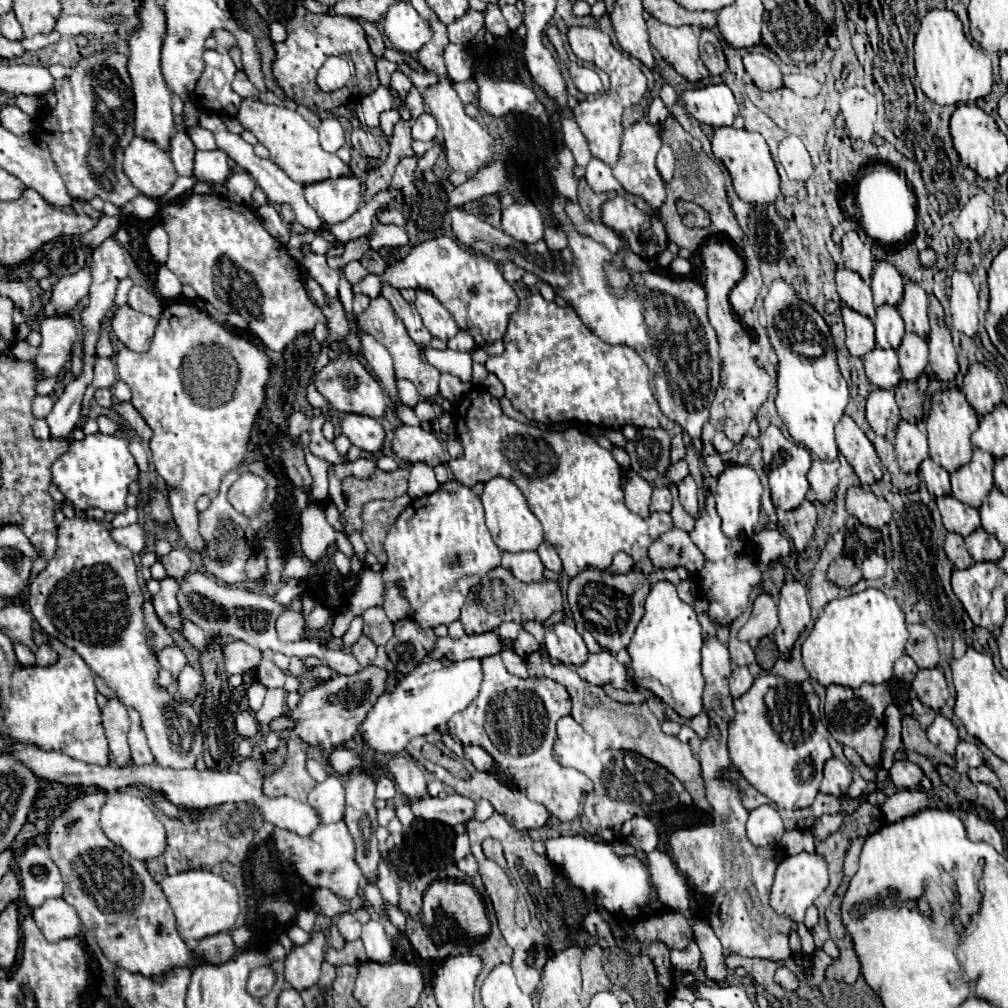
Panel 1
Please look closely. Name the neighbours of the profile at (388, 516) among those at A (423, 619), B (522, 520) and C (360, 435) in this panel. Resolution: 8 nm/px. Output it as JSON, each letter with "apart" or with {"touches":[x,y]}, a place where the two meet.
{"A":{"touches":[388,531]},"B":"apart","C":"apart"}

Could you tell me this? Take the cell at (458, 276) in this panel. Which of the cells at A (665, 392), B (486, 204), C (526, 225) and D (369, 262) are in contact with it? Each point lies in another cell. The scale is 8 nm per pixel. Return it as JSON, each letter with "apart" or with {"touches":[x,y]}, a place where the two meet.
{"A":{"touches":[475,252]},"B":"apart","C":"apart","D":{"touches":[379,275]}}

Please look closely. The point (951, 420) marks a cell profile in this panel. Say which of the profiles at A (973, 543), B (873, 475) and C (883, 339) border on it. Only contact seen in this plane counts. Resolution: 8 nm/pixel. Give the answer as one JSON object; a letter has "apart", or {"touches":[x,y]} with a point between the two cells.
{"A":"apart","B":"apart","C":"apart"}

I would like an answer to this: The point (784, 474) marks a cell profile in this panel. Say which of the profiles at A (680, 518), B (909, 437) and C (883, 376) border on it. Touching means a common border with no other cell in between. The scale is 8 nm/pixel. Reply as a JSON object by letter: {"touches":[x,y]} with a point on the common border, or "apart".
{"A":"apart","B":"apart","C":"apart"}

